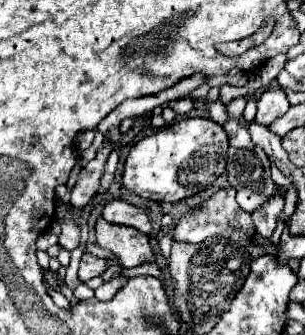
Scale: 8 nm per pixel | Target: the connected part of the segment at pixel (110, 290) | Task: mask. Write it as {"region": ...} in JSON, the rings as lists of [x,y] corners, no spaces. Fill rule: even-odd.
{"region":[[[117,275],[117,277],[113,277],[111,281],[103,283],[99,289],[95,289],[95,297],[97,297],[99,301],[109,301],[127,281],[129,281],[127,275]]]}

